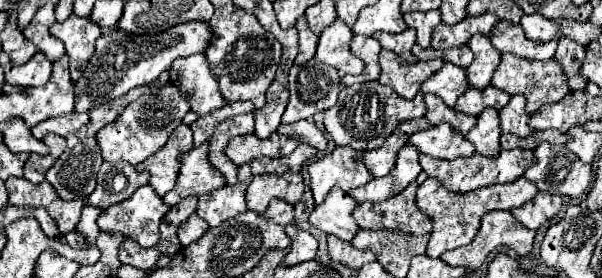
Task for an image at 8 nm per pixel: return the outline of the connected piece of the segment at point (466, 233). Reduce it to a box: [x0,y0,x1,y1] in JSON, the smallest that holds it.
[417,178,539,258]

